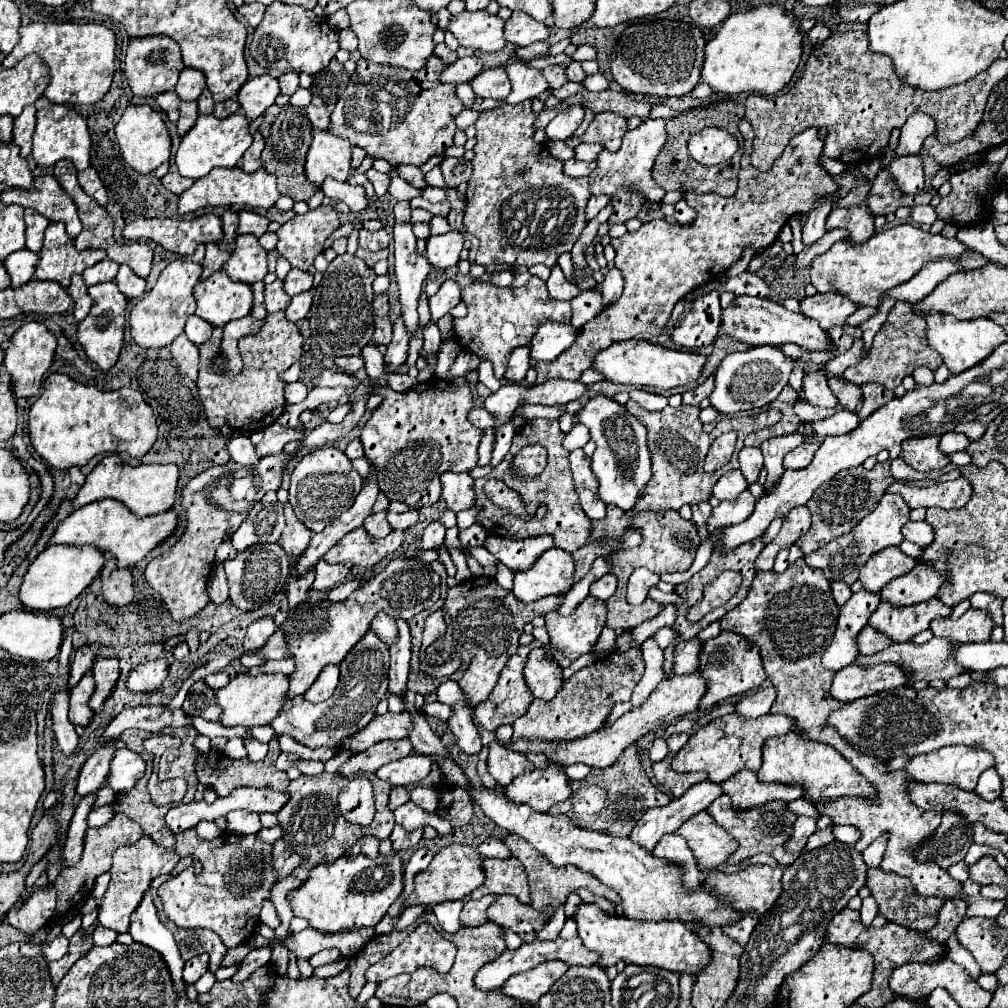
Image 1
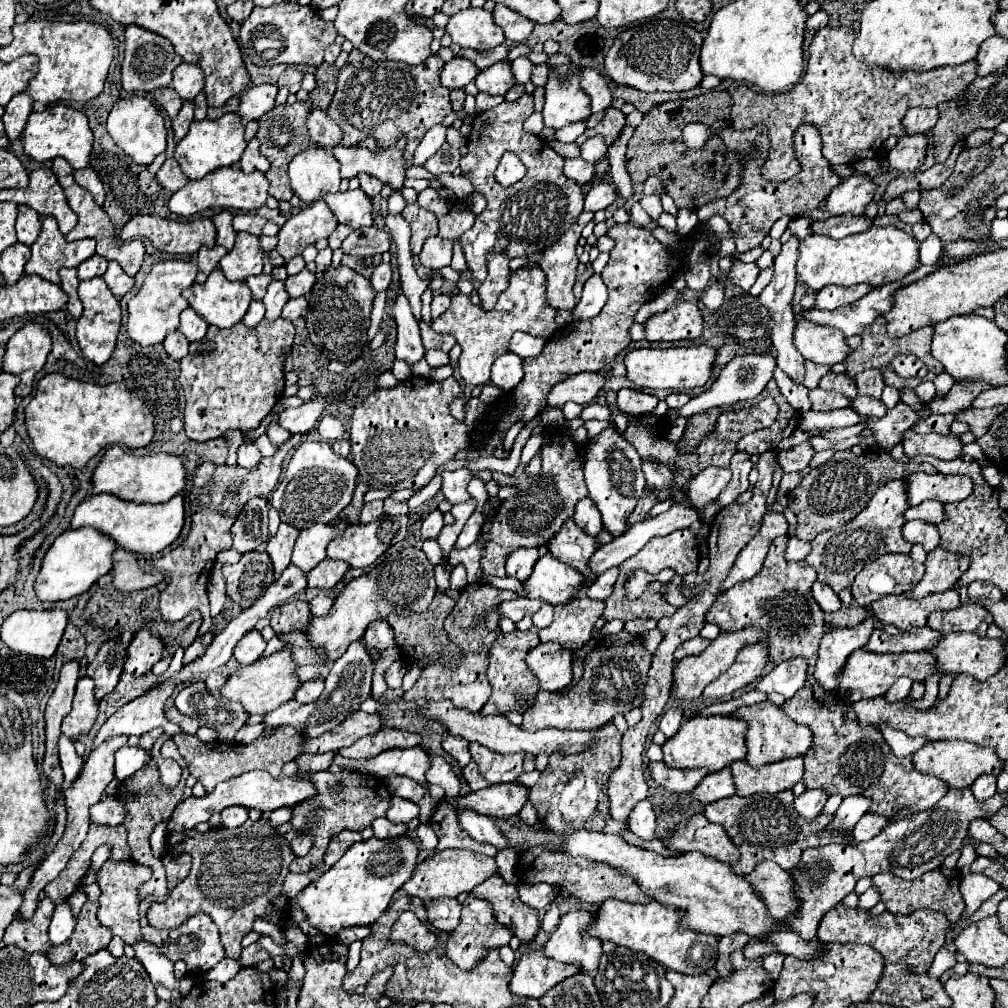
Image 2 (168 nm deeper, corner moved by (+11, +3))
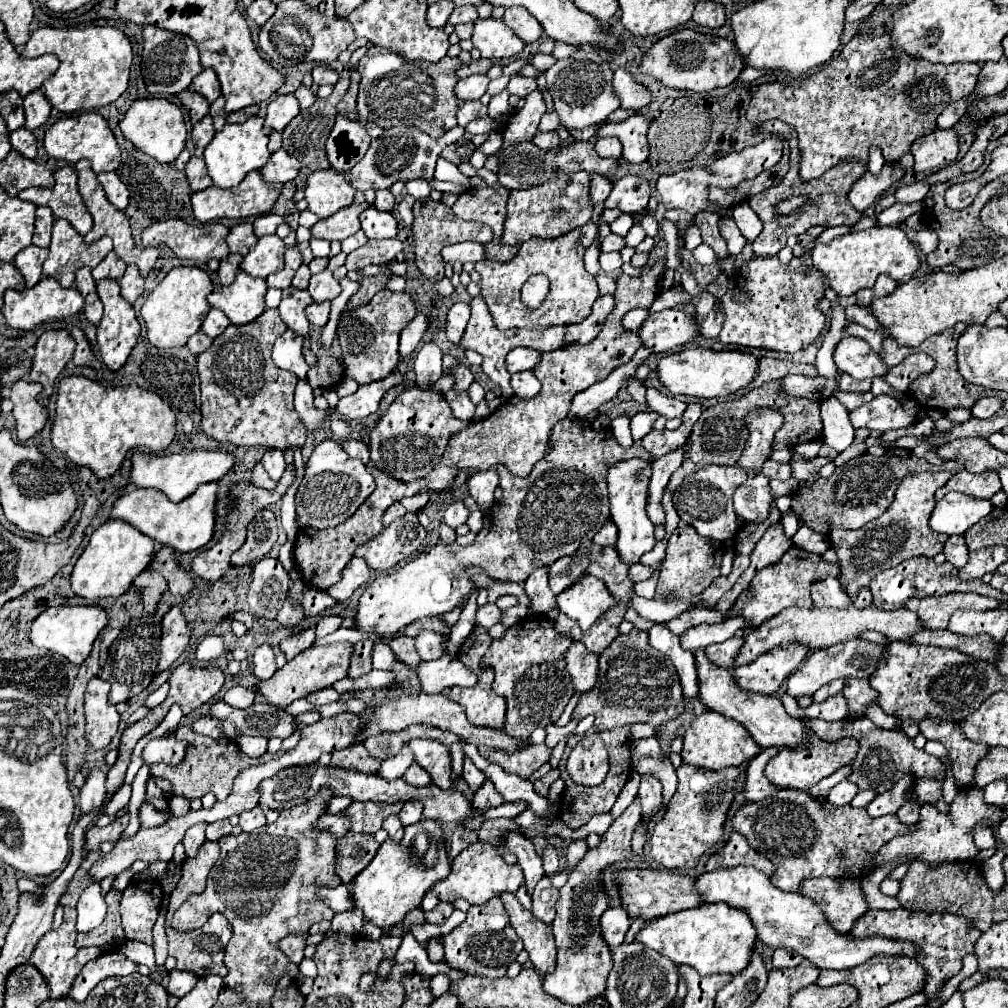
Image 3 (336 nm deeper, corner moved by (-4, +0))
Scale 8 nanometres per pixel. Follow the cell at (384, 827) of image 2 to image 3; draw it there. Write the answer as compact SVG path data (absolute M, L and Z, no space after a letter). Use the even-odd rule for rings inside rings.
M387 816L383 822L383 828L387 830L391 840L401 840L403 838L403 824L399 822L397 816Z

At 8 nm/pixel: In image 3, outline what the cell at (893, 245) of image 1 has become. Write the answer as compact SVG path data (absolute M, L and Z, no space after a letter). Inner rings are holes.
M871 228L837 236L827 244L815 246L811 250L811 258L813 266L825 274L827 286L831 286L839 296L853 296L857 290L875 286L877 276L881 274L903 282L915 276L915 272L919 270L917 248L901 228Z

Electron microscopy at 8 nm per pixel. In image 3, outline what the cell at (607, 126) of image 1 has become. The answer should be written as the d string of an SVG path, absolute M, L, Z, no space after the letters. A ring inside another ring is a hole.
M637 112L635 116L631 116L625 122L619 124L605 124L599 132L597 138L605 138L605 136L617 136L623 144L623 158L629 162L645 162L649 156L649 144L647 144L647 128L649 128L649 120Z

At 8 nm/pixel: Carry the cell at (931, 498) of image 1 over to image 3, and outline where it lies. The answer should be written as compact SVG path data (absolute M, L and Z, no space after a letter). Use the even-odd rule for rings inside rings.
M961 470L945 486L941 486L935 492L935 500L939 502L947 492L961 492L971 498L991 498L999 490L1001 490L1001 482L999 482L997 472L971 474L967 470Z

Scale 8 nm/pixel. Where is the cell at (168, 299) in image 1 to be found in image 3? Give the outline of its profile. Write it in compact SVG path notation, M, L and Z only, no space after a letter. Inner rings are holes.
M179 266L173 268L159 286L149 294L141 308L141 316L147 324L147 338L157 348L173 348L173 346L185 346L185 342L199 332L201 322L205 314L209 312L207 294L213 290L211 278L205 270L195 266Z

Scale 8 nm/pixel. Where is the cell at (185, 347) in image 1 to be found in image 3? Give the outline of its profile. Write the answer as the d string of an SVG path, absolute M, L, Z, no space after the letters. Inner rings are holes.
M197 332L195 336L191 336L189 338L189 342L187 342L187 348L191 350L191 354L201 354L201 352L205 352L209 346L211 346L211 338L207 336L207 334L203 334L203 332Z

